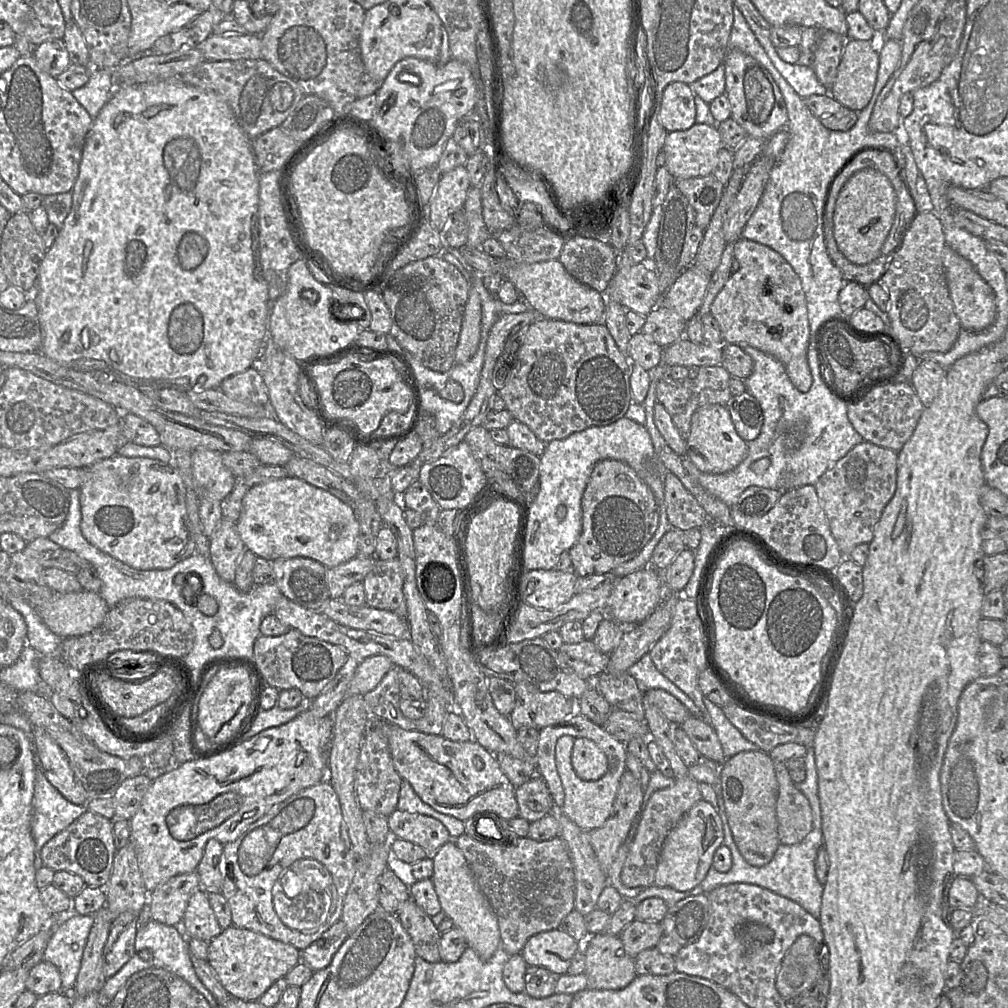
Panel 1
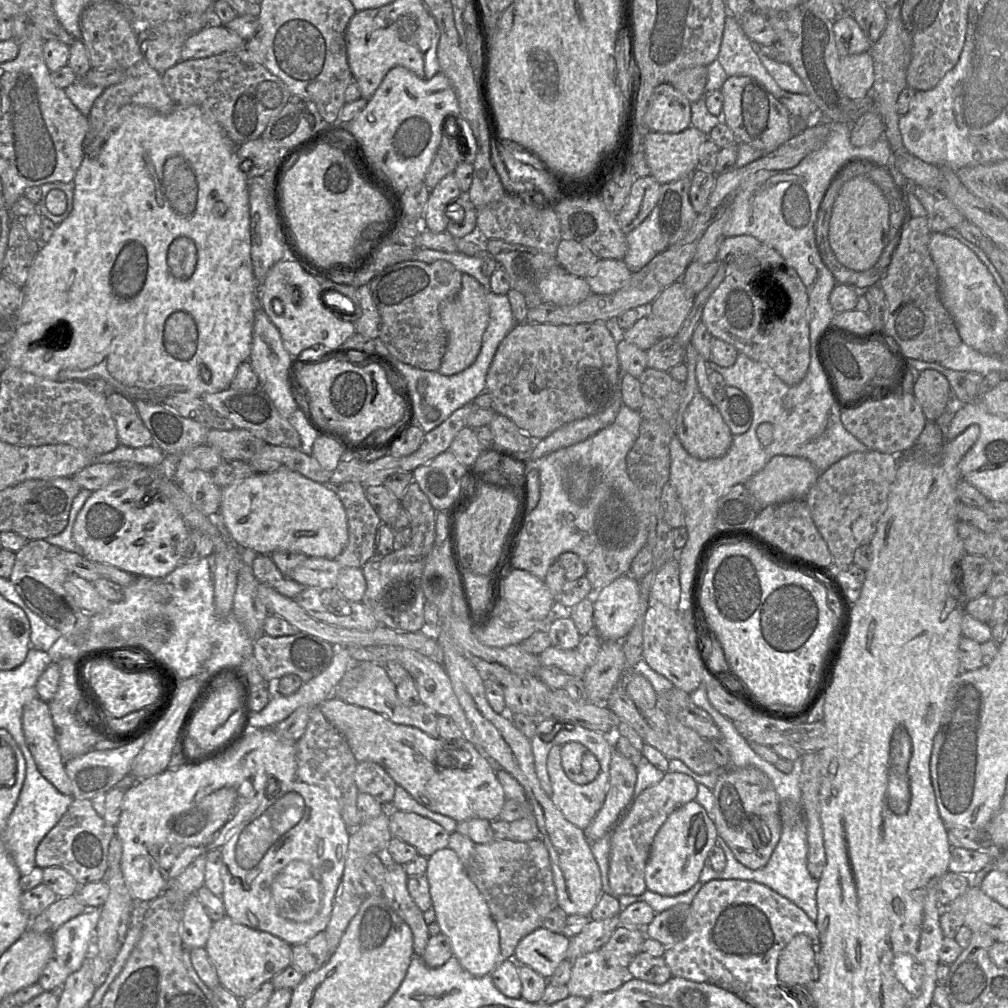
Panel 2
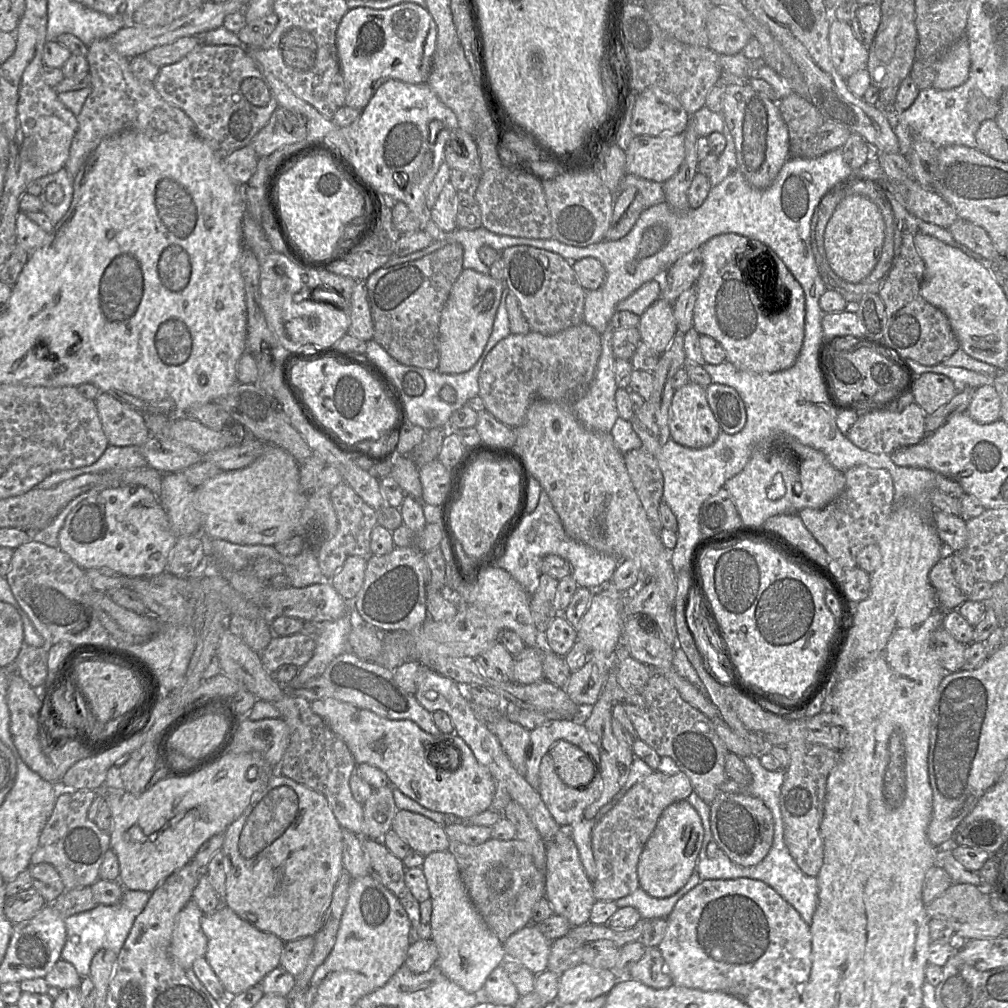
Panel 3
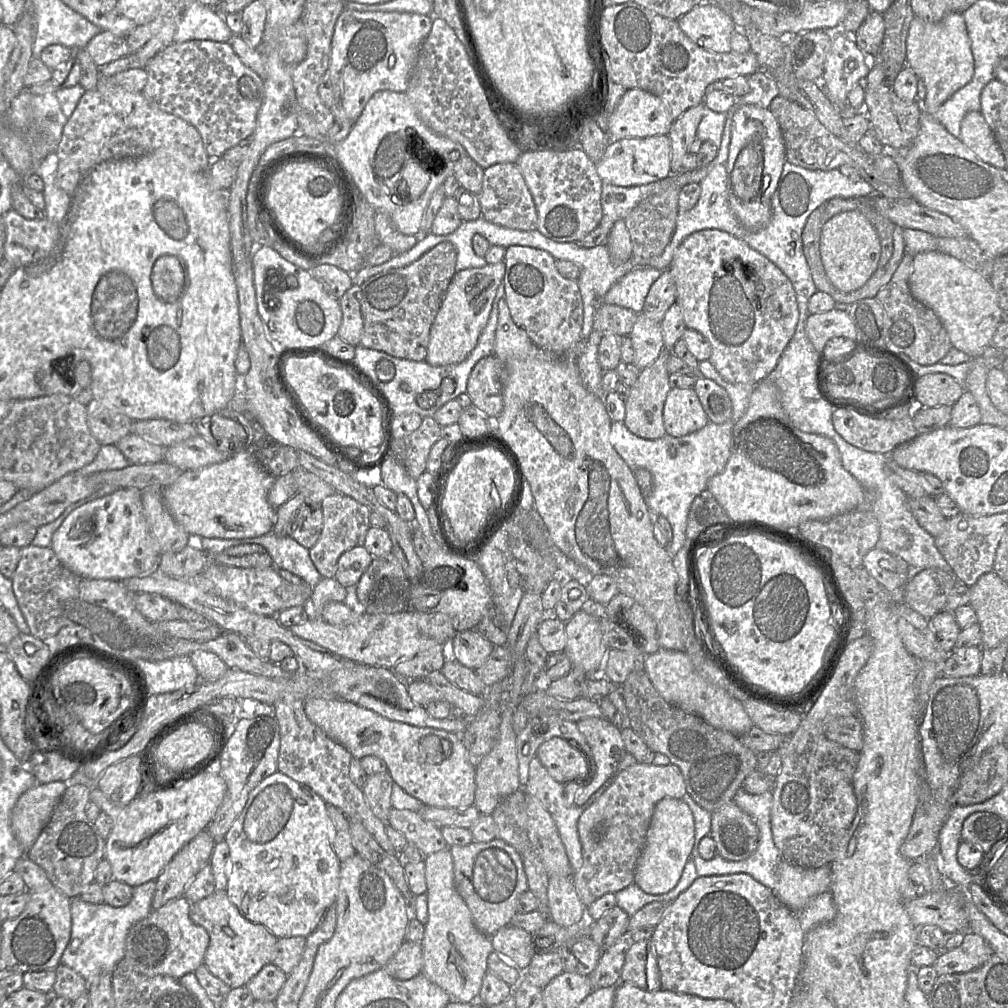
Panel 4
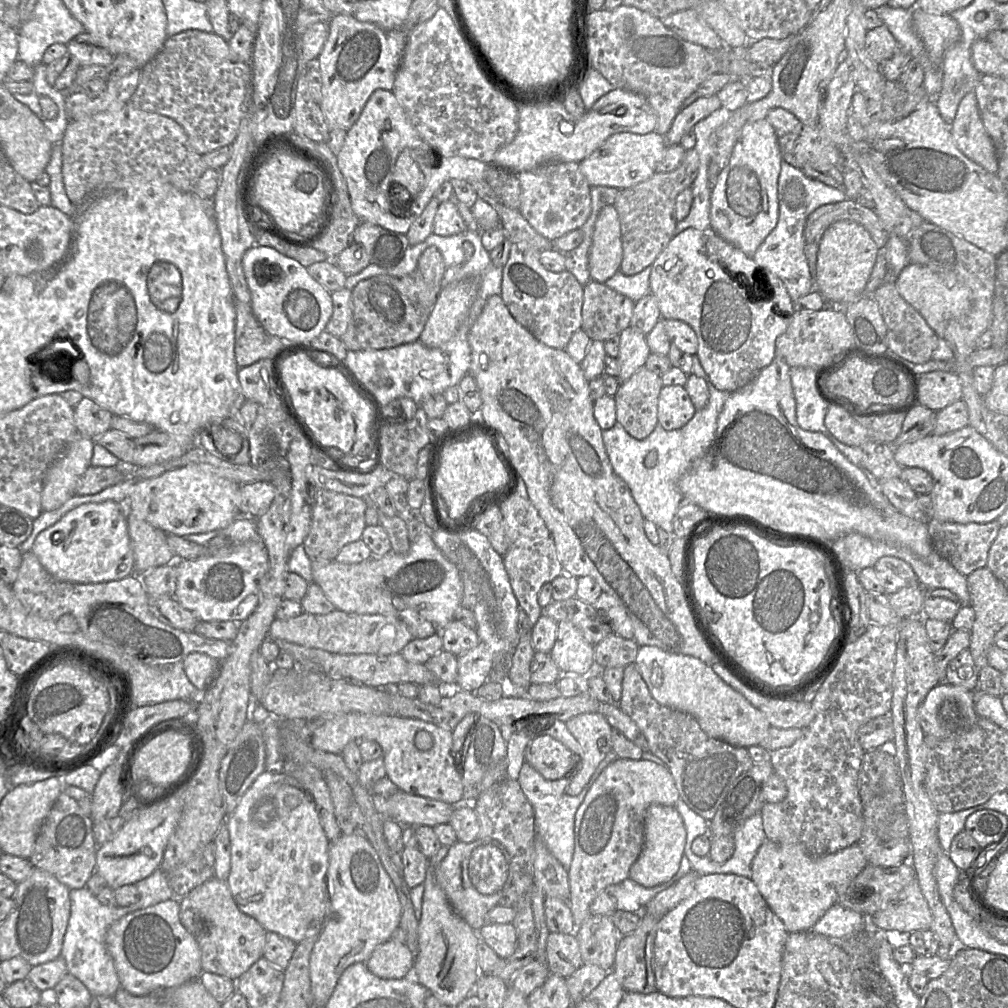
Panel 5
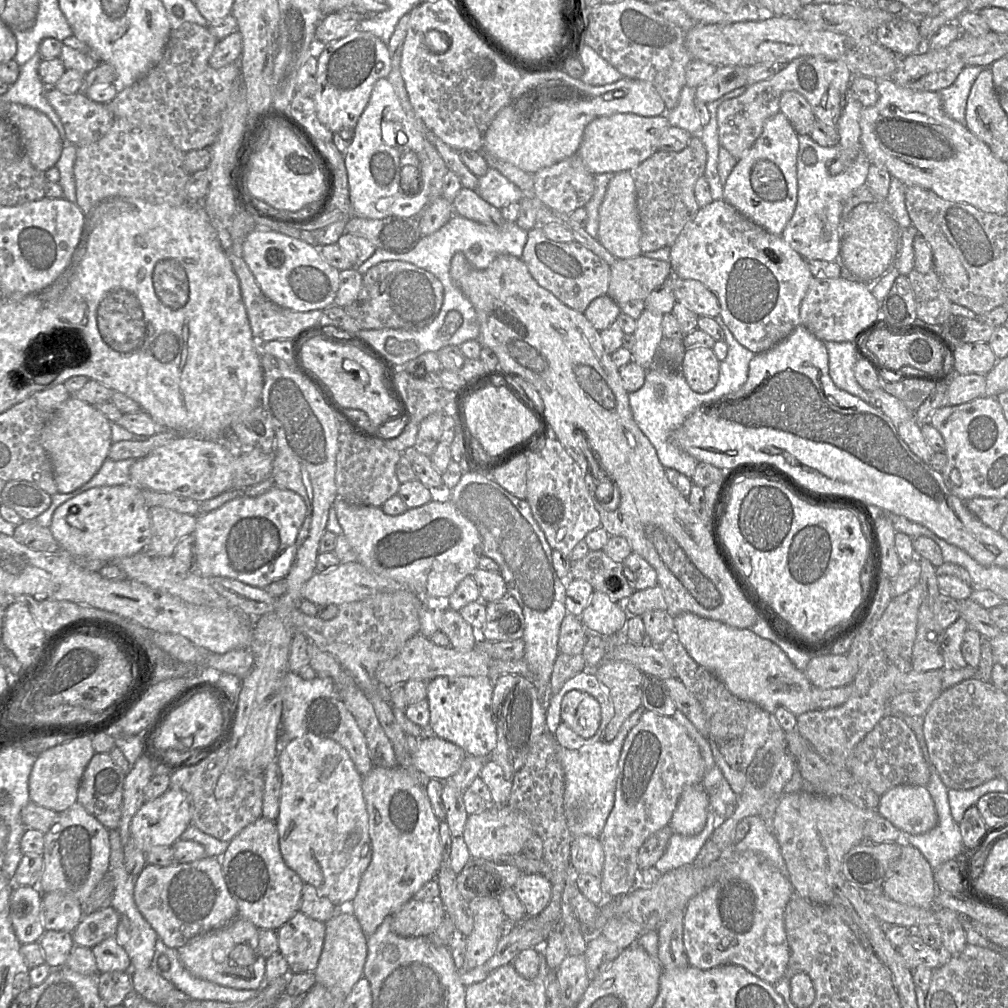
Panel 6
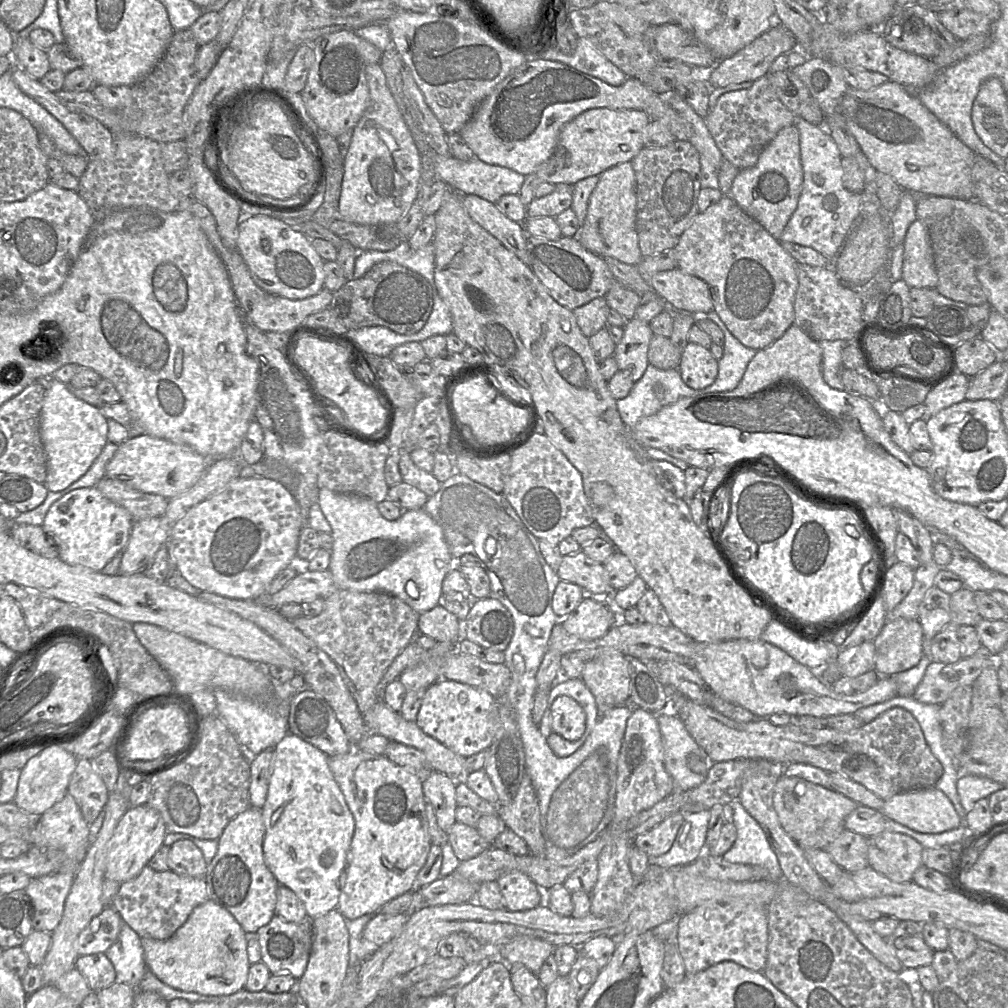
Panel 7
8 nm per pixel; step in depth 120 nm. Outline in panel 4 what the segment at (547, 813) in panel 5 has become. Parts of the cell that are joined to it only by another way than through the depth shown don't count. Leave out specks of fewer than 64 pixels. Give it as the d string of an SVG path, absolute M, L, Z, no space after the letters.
M587 801L582 806L574 805L561 813L552 814L570 866L574 871L580 869L583 864L582 847L577 828L578 819L590 805Z

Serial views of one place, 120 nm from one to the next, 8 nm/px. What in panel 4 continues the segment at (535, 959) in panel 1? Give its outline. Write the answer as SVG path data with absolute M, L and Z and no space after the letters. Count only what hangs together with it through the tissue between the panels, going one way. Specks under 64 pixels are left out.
M506 926L490 936L493 949L521 971L536 954L533 934L515 926Z

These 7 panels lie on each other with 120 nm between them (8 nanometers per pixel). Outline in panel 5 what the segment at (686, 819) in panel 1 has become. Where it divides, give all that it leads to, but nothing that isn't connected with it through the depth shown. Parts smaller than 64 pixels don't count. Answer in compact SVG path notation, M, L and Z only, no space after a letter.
M652 805L645 814L644 846L630 868L629 878L650 888L669 881L679 870L686 844L686 828L674 806Z

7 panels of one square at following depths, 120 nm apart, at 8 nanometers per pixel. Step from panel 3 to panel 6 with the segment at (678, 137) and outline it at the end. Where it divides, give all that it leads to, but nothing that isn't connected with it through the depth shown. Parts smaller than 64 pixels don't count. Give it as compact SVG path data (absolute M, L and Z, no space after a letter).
M616 113L592 120L584 129L578 153L593 174L630 171L659 150L663 132L669 127L667 117L640 116L634 113Z

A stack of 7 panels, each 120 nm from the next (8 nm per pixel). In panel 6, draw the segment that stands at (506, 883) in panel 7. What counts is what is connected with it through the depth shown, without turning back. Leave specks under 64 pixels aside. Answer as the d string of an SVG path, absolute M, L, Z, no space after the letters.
M538 873L524 874L512 887L525 908L526 917L535 917L550 903L552 884Z

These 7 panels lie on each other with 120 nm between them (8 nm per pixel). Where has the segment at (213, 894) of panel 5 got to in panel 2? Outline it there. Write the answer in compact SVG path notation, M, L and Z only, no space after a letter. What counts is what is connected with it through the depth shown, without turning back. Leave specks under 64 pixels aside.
M227 915L214 921L205 949L214 966L220 984L239 1000L253 994L292 963L292 946L264 931L258 931L233 921Z

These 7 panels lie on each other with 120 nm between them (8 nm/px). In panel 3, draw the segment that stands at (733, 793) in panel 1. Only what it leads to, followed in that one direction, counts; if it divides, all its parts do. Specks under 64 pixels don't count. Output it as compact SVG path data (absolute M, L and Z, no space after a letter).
M720 792L710 805L710 827L718 848L737 865L750 867L768 854L774 837L774 821L762 800L746 795Z

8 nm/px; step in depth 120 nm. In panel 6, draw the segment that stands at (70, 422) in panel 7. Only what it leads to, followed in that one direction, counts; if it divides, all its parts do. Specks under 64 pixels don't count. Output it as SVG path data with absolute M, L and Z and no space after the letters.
M73 395L61 404L41 435L41 444L51 461L58 493L75 491L100 470L113 443L111 433L111 422L93 405Z

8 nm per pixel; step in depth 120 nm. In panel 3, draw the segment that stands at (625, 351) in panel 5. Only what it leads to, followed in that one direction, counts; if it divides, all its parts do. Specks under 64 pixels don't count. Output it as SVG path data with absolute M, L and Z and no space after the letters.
M658 298L640 316L637 328L642 342L661 356L677 333L673 304Z

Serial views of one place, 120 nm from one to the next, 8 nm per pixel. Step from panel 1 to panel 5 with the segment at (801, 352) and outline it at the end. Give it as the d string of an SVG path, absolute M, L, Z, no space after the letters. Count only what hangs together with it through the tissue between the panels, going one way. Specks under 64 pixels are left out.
M687 228L672 237L651 265L650 293L657 300L662 319L680 320L694 330L698 339L696 356L712 384L723 392L745 387L774 360L776 340L796 312L783 281L712 228Z

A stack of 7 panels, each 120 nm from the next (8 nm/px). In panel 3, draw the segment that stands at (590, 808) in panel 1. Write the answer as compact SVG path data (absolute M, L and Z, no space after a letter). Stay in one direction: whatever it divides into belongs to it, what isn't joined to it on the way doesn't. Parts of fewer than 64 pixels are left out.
M548 753L541 759L538 793L561 827L568 827L583 819L585 809L599 798L601 783L600 766L595 766L595 776L588 785L571 787L559 778Z

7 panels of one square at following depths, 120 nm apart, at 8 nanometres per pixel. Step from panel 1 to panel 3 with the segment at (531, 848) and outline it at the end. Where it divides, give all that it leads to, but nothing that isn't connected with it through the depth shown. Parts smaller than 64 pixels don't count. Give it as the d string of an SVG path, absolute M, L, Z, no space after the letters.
M490 838L482 844L469 845L451 839L448 850L457 861L471 902L501 943L531 924L533 907L545 896L545 873L536 868L523 841Z

